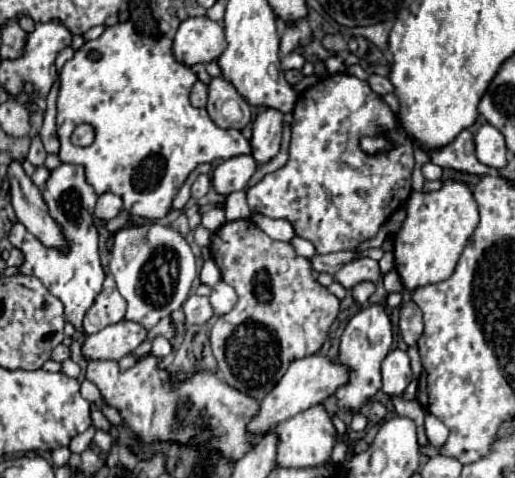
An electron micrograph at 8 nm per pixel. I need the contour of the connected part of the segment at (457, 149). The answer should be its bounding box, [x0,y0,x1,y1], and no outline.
[430,130,498,176]

